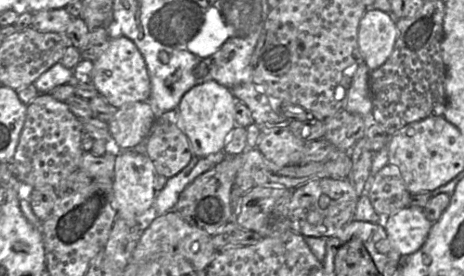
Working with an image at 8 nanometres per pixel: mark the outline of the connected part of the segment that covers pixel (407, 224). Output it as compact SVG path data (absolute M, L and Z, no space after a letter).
M418 206L399 209L383 220L391 245L402 257L408 257L423 246L432 225L423 208Z

